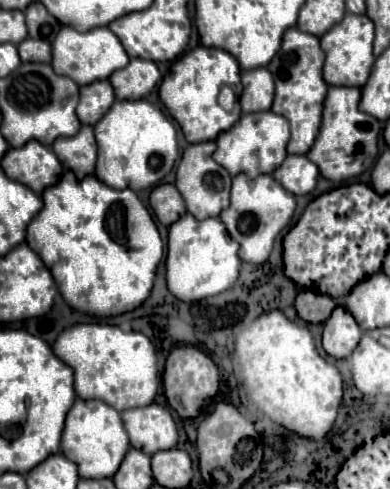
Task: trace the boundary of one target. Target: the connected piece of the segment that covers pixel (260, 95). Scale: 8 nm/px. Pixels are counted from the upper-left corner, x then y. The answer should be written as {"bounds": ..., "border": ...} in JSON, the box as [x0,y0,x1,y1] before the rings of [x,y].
{"bounds":[239,67,273,113],"border":[[[267,67],[249,69],[241,75],[243,83],[243,95],[239,99],[243,113],[255,113],[255,111],[267,111],[273,103],[273,77]]]}

